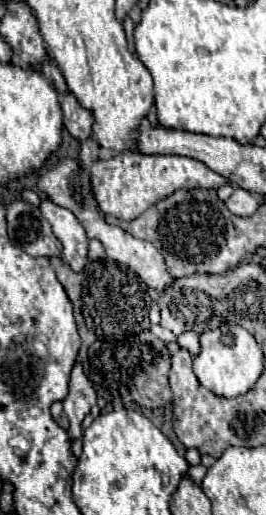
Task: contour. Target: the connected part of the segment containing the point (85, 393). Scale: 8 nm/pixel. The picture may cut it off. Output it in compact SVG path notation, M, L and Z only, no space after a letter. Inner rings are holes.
M81 364L73 366L71 382L69 382L69 394L63 400L63 410L69 416L69 428L67 434L71 440L81 438L81 420L89 414L91 406L97 402L97 394L87 380L87 376L81 370Z

